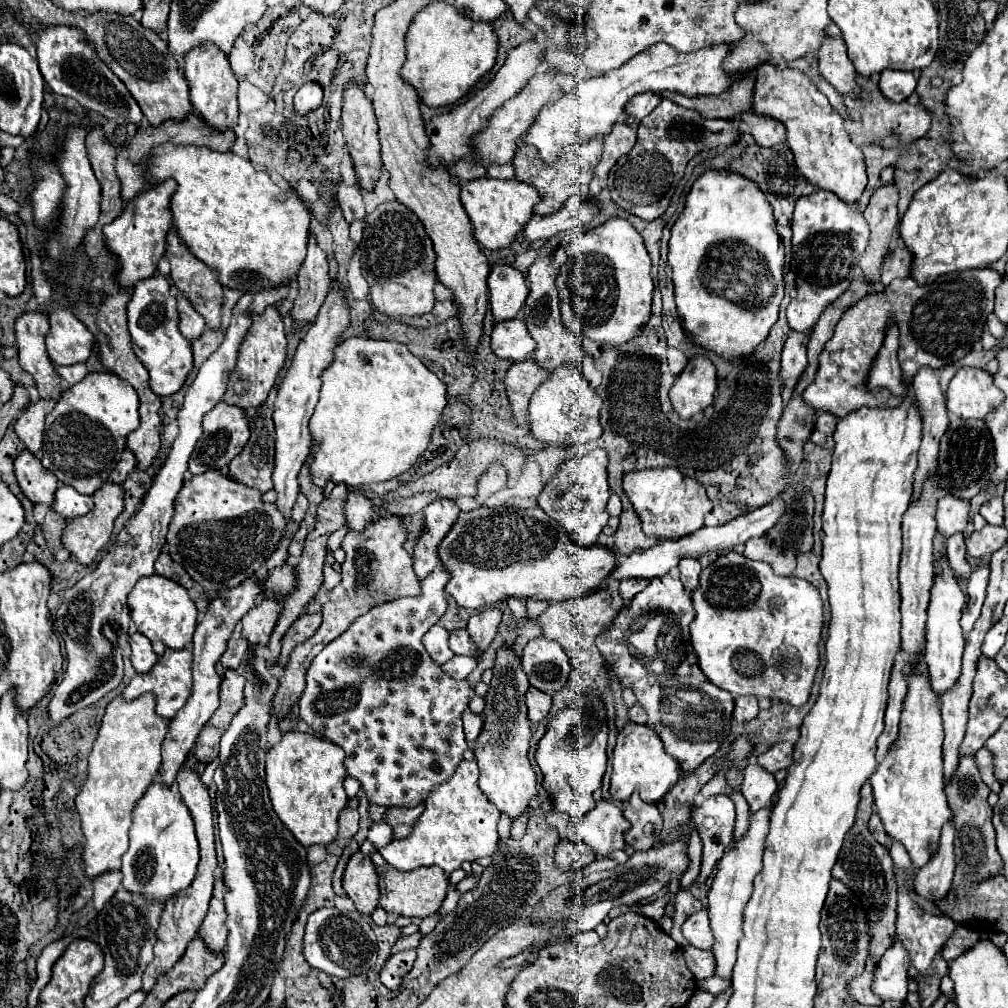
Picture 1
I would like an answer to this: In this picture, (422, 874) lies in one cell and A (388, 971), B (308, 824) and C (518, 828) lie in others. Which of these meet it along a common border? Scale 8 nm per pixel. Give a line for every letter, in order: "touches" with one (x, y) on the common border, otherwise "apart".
A: apart
B: apart
C: apart

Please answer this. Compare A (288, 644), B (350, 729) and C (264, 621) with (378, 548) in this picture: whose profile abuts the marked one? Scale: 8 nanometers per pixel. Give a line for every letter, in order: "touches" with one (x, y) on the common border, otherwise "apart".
A: touches (302, 641)
B: touches (347, 628)
C: apart

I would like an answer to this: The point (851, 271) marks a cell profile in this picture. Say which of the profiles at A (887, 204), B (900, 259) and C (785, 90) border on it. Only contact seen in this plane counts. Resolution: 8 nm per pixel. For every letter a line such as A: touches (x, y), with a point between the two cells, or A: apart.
A: touches (866, 242)
B: apart
C: touches (836, 195)

